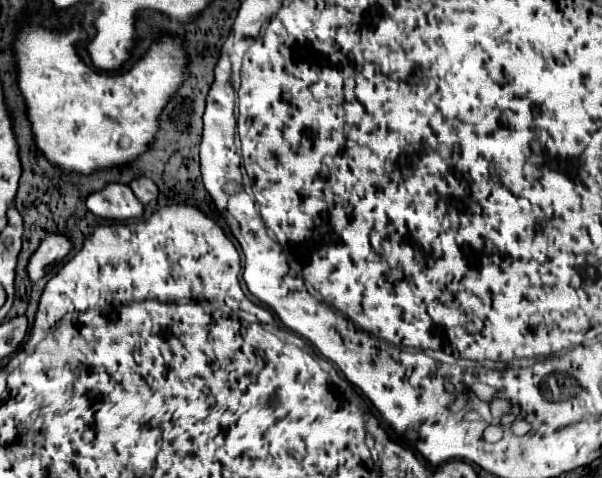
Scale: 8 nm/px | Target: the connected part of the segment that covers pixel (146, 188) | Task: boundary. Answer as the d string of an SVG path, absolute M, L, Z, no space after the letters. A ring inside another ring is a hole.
M144 176L136 178L130 182L130 188L142 204L150 204L152 200L158 198L158 186L150 178L144 178Z

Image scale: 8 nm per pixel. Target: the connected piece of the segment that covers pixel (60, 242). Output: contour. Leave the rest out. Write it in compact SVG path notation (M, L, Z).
M48 234L42 244L38 246L38 250L32 254L30 262L28 262L28 276L32 282L44 278L44 274L48 274L48 270L56 264L60 264L70 252L72 252L74 244L70 240L70 236L66 234Z

